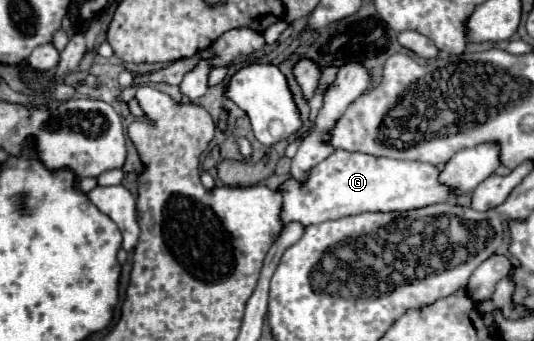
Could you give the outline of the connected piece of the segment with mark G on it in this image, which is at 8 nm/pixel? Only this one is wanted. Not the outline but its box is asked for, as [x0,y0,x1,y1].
[280,149,454,227]

